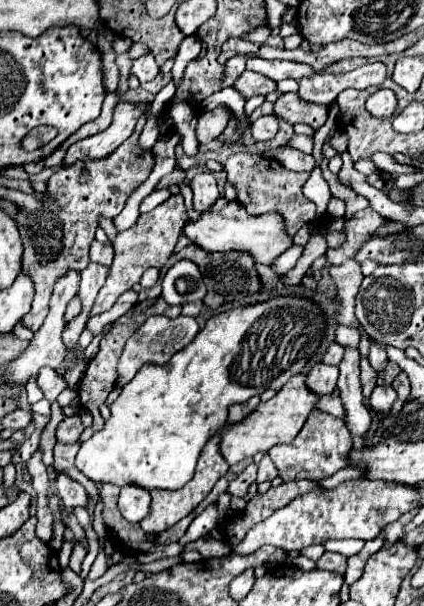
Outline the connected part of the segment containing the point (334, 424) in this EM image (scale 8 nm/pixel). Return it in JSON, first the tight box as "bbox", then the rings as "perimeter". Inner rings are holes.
{"bbox":[269,409,351,481],"perimeter":[[[315,409],[307,417],[303,429],[293,439],[293,443],[271,447],[269,457],[279,469],[279,475],[283,481],[299,481],[299,479],[319,481],[333,475],[341,467],[345,467],[349,451],[351,451],[351,433],[347,431],[347,427],[343,427],[343,421]]]}

